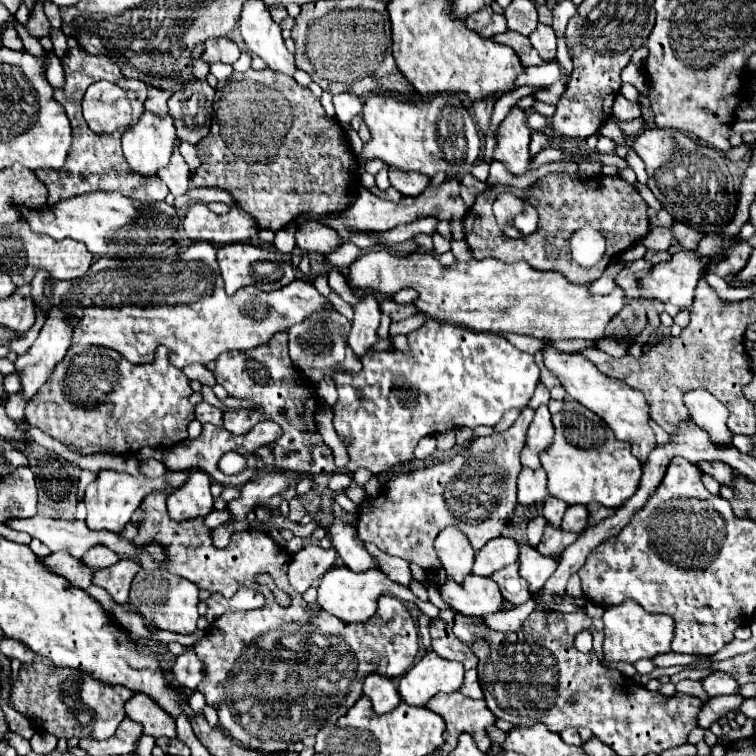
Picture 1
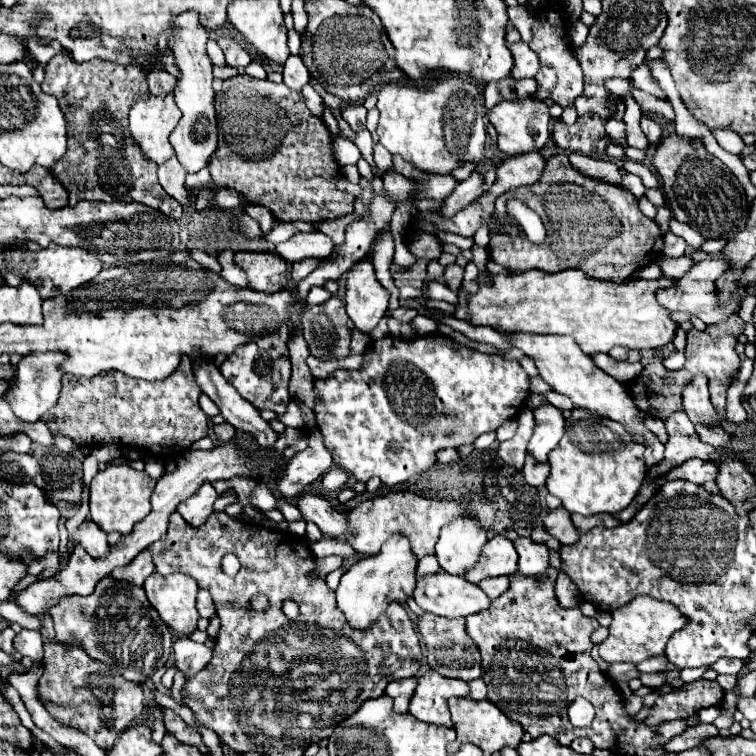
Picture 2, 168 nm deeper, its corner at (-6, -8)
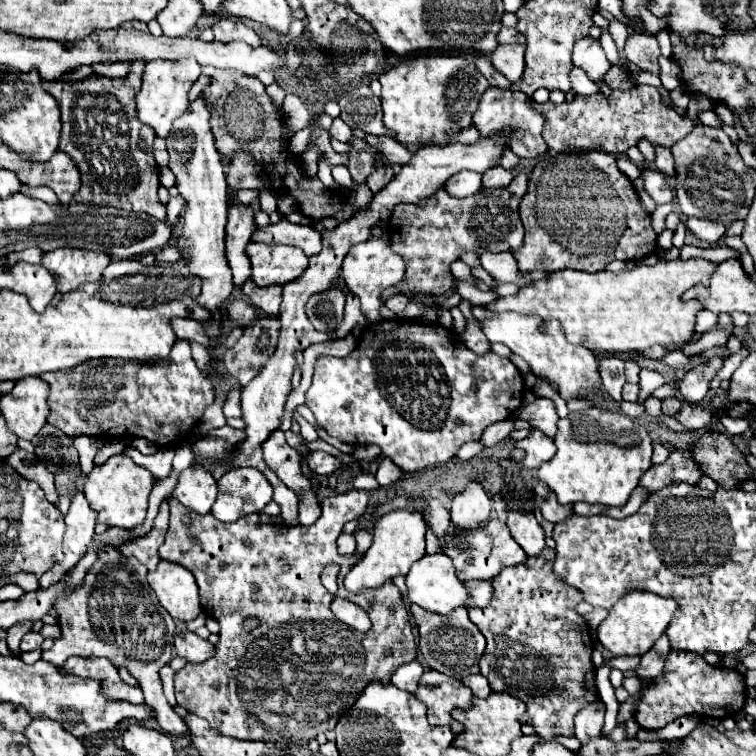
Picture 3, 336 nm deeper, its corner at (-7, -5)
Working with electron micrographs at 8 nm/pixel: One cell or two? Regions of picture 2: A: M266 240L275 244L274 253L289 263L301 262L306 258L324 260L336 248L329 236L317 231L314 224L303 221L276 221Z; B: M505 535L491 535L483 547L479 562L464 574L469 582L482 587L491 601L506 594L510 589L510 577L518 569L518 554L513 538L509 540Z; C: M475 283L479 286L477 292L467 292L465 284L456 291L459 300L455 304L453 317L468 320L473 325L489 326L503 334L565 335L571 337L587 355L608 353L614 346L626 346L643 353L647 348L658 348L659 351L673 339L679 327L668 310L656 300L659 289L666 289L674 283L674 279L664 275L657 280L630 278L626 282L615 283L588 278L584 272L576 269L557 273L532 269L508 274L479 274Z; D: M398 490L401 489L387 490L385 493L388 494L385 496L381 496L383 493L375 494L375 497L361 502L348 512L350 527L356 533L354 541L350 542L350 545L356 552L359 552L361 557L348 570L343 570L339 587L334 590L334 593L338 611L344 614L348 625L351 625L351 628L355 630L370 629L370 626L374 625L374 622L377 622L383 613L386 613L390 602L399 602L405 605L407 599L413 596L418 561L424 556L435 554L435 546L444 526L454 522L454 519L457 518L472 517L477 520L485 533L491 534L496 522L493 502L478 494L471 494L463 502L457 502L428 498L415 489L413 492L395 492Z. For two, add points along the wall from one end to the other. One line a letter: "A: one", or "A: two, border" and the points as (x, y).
A: two, border (316, 231), (297, 232), (275, 245)
B: two, border (509, 577), (507, 575), (490, 576), (483, 578), (477, 583)
C: one
D: two, border (361, 556), (378, 553), (394, 533), (399, 533), (408, 541), (418, 560)

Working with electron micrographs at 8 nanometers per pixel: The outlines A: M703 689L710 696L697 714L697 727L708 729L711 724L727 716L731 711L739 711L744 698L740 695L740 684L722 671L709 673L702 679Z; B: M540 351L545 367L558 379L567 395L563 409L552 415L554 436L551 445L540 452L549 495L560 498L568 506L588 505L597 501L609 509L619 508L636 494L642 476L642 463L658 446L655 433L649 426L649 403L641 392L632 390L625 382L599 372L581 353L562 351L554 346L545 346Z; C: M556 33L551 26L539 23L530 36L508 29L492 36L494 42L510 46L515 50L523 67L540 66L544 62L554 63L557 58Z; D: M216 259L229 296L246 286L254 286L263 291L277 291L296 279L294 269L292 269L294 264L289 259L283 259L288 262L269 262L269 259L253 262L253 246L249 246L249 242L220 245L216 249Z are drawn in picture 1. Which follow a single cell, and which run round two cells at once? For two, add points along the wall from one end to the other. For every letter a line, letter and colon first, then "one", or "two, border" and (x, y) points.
A: two, border (739, 695), (719, 694), (710, 698)
B: two, border (567, 398), (575, 399), (594, 411), (619, 439), (629, 444), (631, 452), (642, 462)
C: two, border (528, 36), (530, 44), (544, 61)
D: one

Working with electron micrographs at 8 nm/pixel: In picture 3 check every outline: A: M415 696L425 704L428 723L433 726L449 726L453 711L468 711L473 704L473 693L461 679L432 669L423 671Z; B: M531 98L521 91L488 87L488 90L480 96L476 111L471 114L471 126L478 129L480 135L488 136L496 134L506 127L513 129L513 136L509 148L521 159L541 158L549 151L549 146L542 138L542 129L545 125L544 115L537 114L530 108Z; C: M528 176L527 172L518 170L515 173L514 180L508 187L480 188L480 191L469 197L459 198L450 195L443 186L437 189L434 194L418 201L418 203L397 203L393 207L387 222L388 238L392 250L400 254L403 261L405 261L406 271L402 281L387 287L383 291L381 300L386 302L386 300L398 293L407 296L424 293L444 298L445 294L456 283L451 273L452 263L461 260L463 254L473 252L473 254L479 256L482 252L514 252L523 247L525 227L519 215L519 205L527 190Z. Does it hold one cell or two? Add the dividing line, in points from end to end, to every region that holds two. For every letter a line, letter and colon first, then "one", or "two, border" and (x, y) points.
A: one
B: one
C: one

